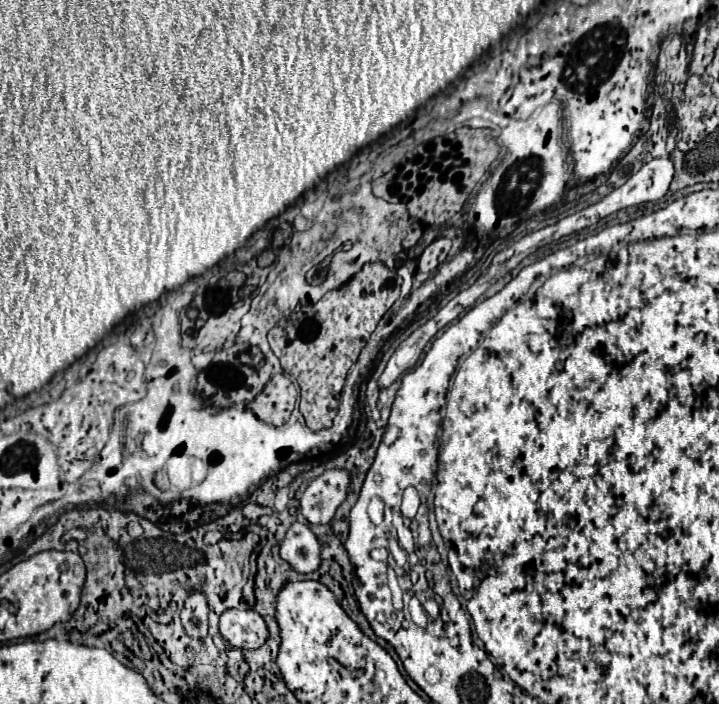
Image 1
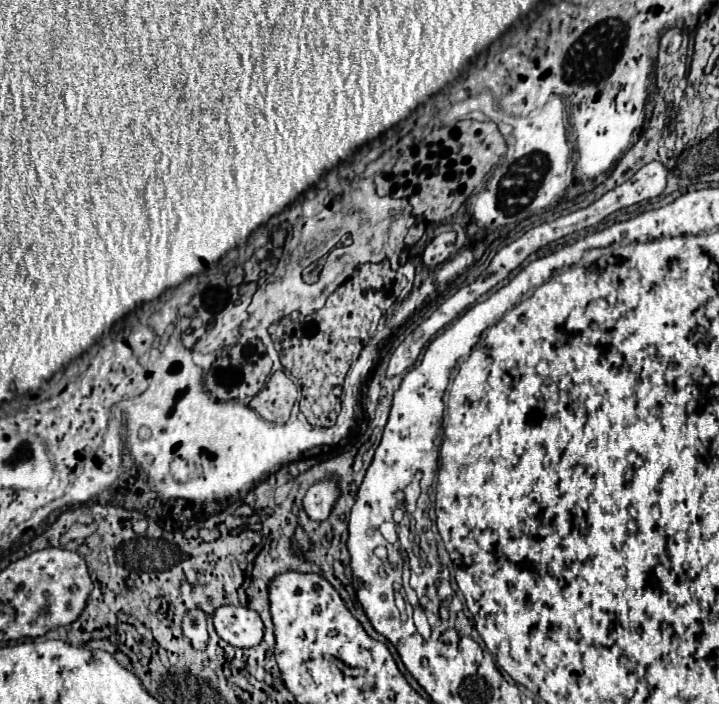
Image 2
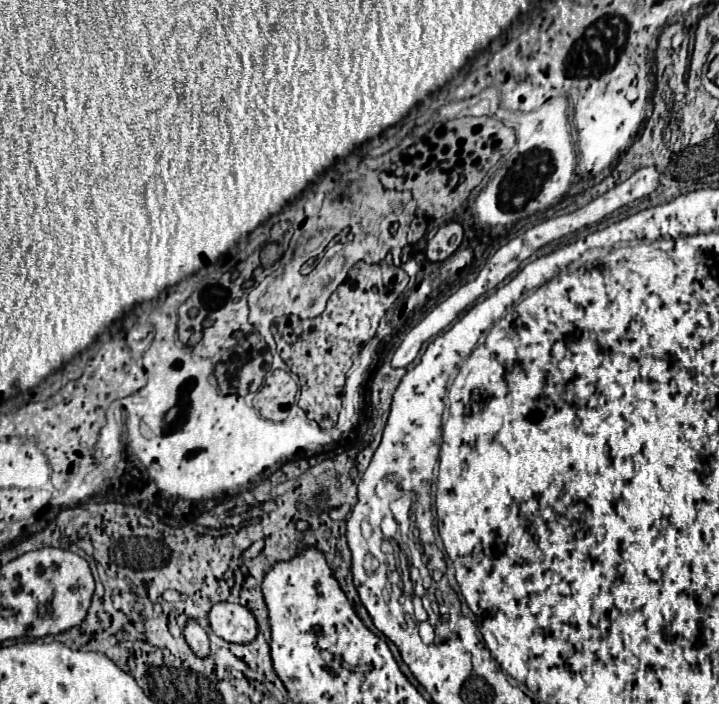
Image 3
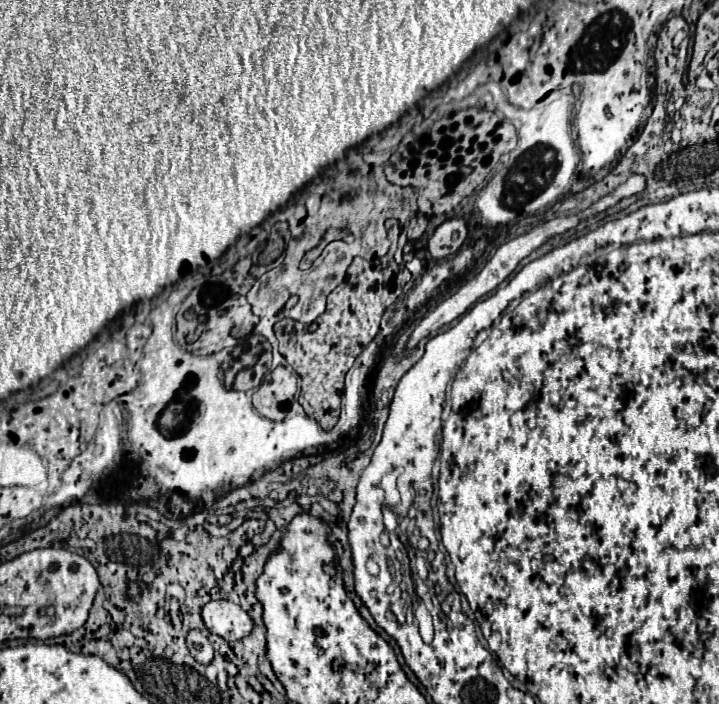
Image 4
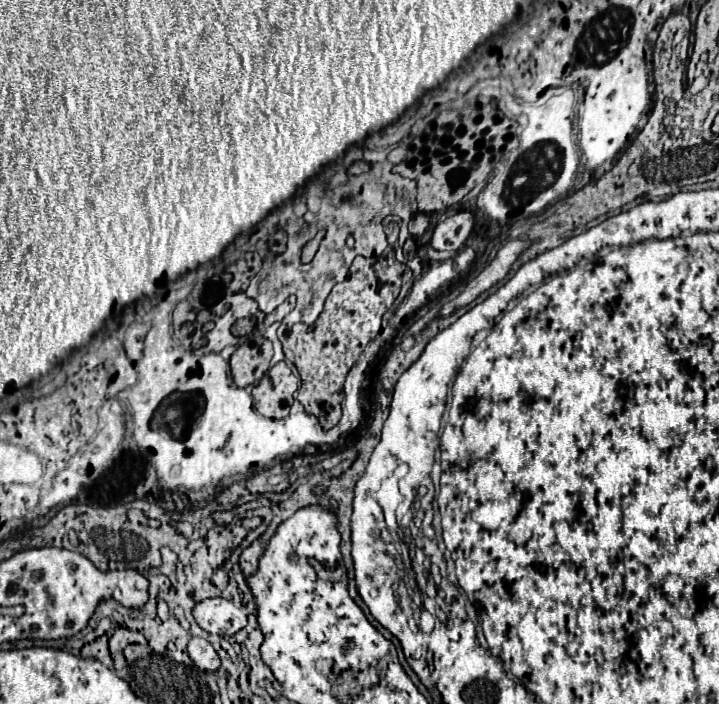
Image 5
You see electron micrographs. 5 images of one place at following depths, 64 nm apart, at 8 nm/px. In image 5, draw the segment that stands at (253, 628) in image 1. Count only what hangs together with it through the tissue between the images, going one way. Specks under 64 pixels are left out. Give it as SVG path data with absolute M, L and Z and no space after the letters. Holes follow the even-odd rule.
M206 598L192 608L198 626L210 634L232 636L246 626L246 614L226 598Z

